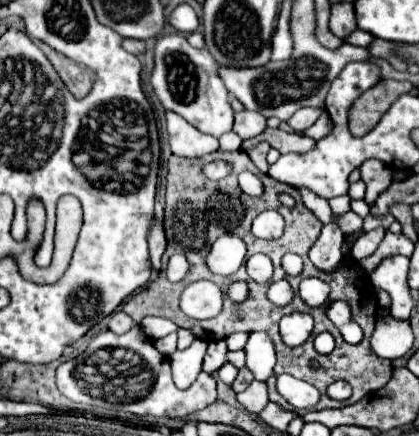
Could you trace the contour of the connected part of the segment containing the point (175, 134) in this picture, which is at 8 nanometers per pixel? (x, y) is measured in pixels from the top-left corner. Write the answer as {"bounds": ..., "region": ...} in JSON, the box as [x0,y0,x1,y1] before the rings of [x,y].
{"bounds":[165,112,219,158],"region":[[[167,112],[165,118],[167,118],[167,132],[169,132],[169,146],[173,154],[185,156],[185,158],[199,158],[219,150],[217,138],[199,132],[179,114]]]}

